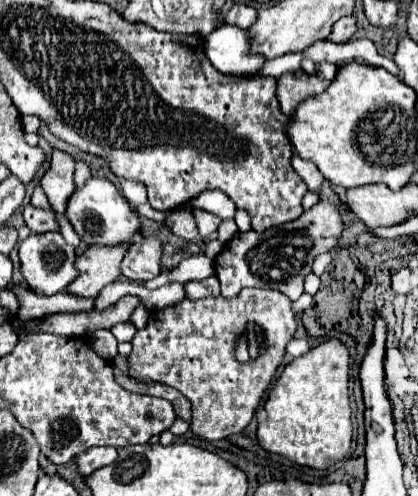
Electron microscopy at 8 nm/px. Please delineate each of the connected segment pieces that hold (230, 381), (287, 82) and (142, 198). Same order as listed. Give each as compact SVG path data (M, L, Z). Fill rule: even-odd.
M244 288L236 298L226 300L204 298L204 300L182 300L174 306L150 312L148 326L138 330L132 340L130 376L144 382L162 382L180 390L192 402L192 432L204 440L222 440L230 434L242 432L254 418L256 406L260 404L266 388L274 380L278 366L286 354L286 344L294 338L296 314L292 300L276 290ZM234 352L246 352L248 360L240 362Z
M302 70L296 74L282 74L278 78L278 102L286 116L292 116L296 106L306 100L308 96L318 96L328 88L326 80L320 80L318 76L308 76Z
M120 178L120 184L122 184L122 190L124 190L126 200L128 200L132 206L148 204L144 184L140 184L140 182L130 182L130 180L124 180L124 178Z

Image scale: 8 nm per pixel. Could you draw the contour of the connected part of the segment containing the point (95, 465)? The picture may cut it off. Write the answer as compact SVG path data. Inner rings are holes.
M90 448L82 456L78 456L78 470L84 476L90 476L94 470L98 470L106 464L112 464L112 460L116 460L116 456L118 456L116 448Z

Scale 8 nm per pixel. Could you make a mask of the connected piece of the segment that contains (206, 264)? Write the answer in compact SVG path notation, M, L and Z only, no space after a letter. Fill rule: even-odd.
M194 254L186 260L182 260L176 268L172 268L170 272L162 272L160 276L144 282L146 288L160 288L164 284L170 284L170 282L180 282L180 284L186 284L190 280L204 280L208 278L210 274L214 274L214 264L212 260L208 260L208 256L204 254Z

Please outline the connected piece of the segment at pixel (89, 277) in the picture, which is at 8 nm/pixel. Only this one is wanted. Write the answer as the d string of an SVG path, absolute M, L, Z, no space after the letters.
M130 244L90 246L76 260L80 276L68 286L68 292L84 298L96 298L106 284L114 282L120 276L120 260L124 258L124 252L128 252L128 248Z

